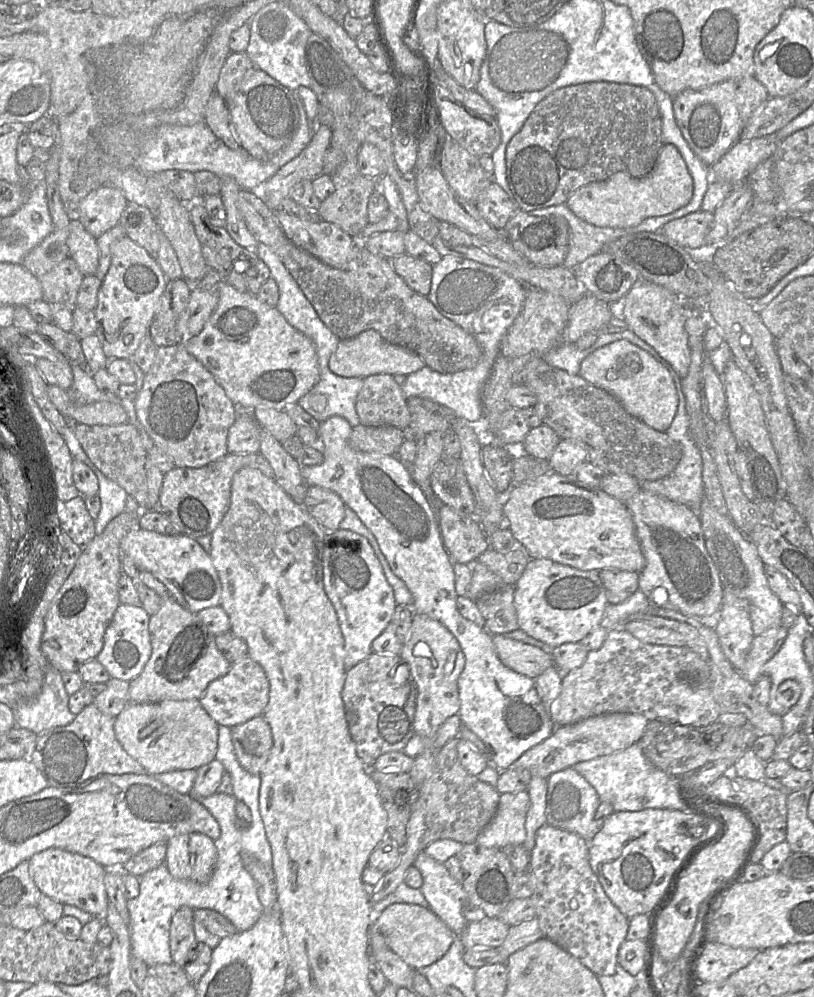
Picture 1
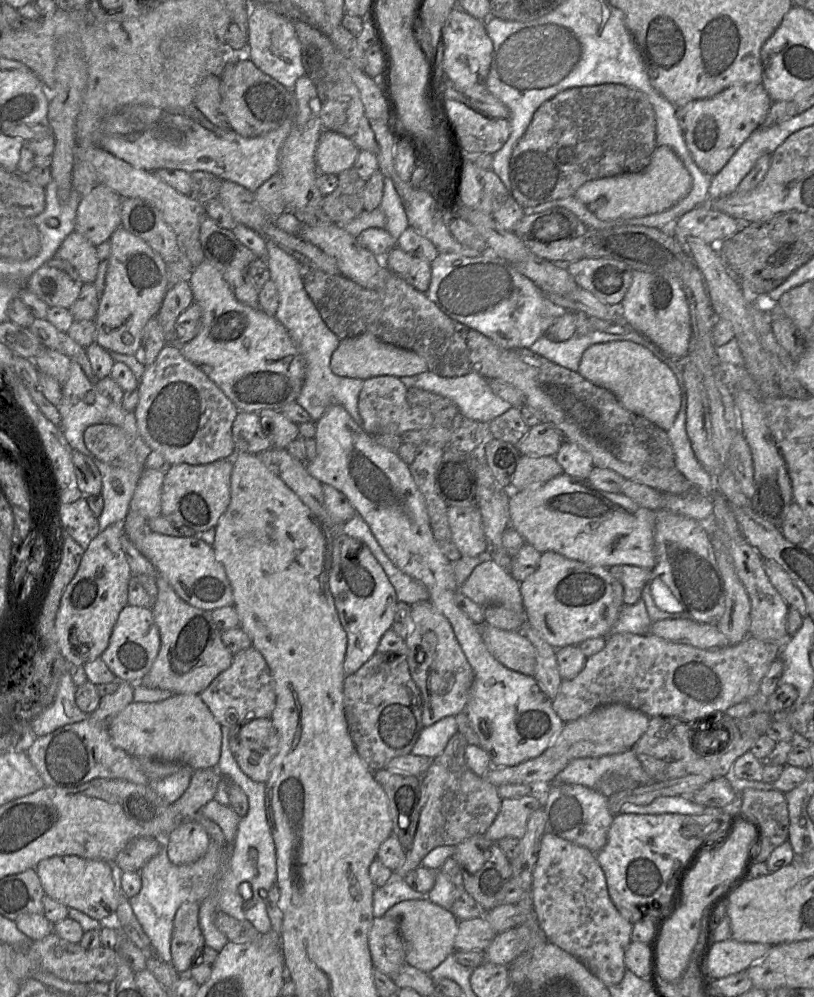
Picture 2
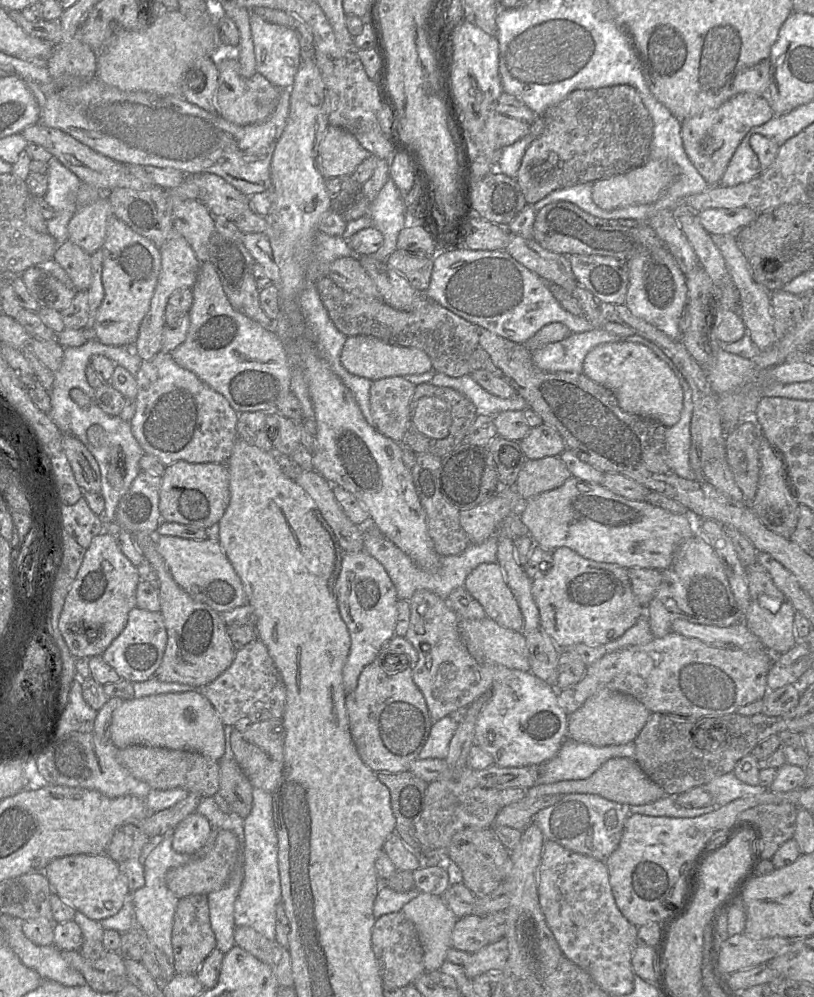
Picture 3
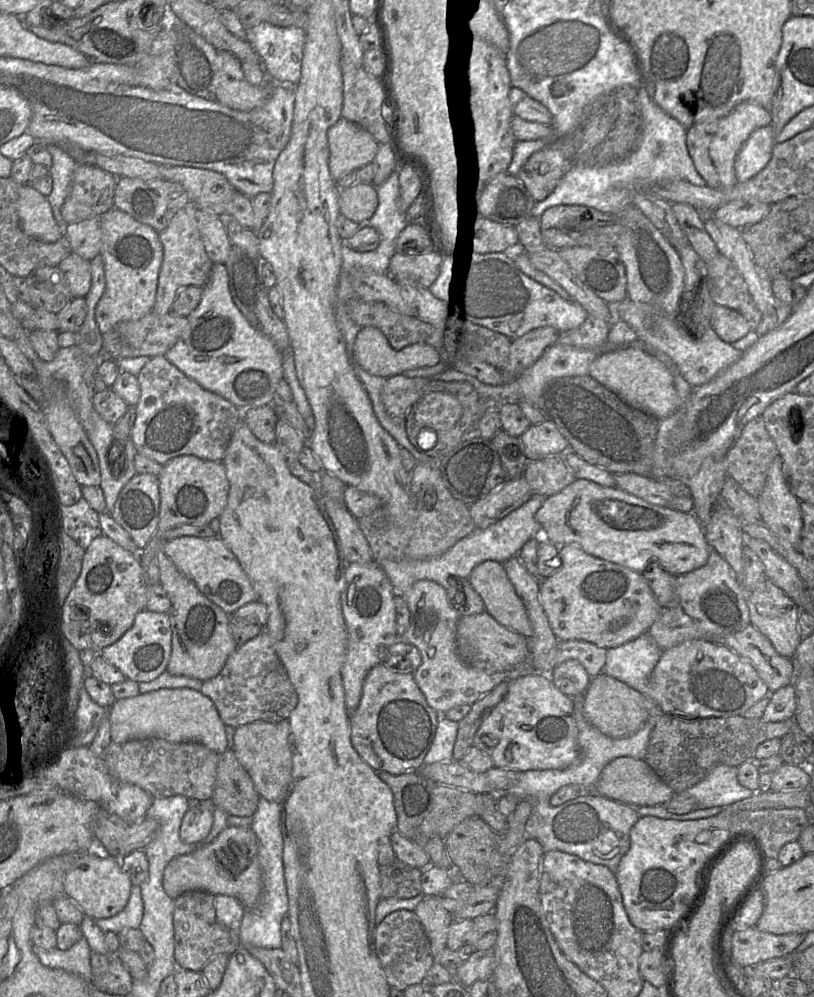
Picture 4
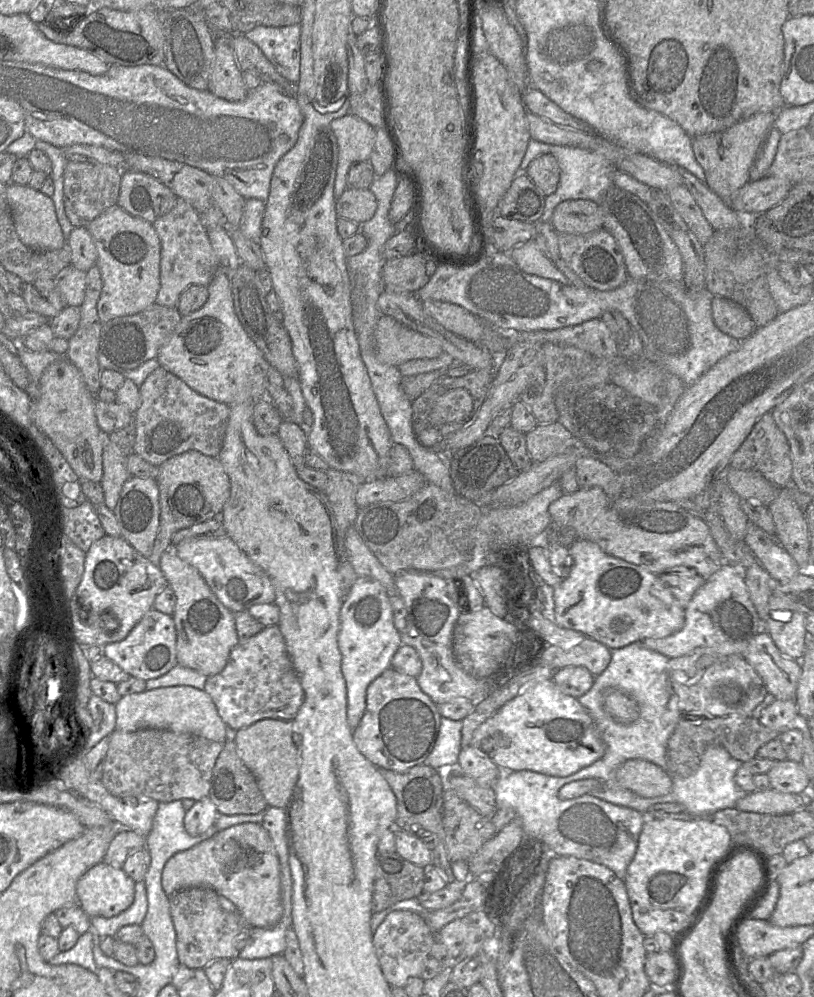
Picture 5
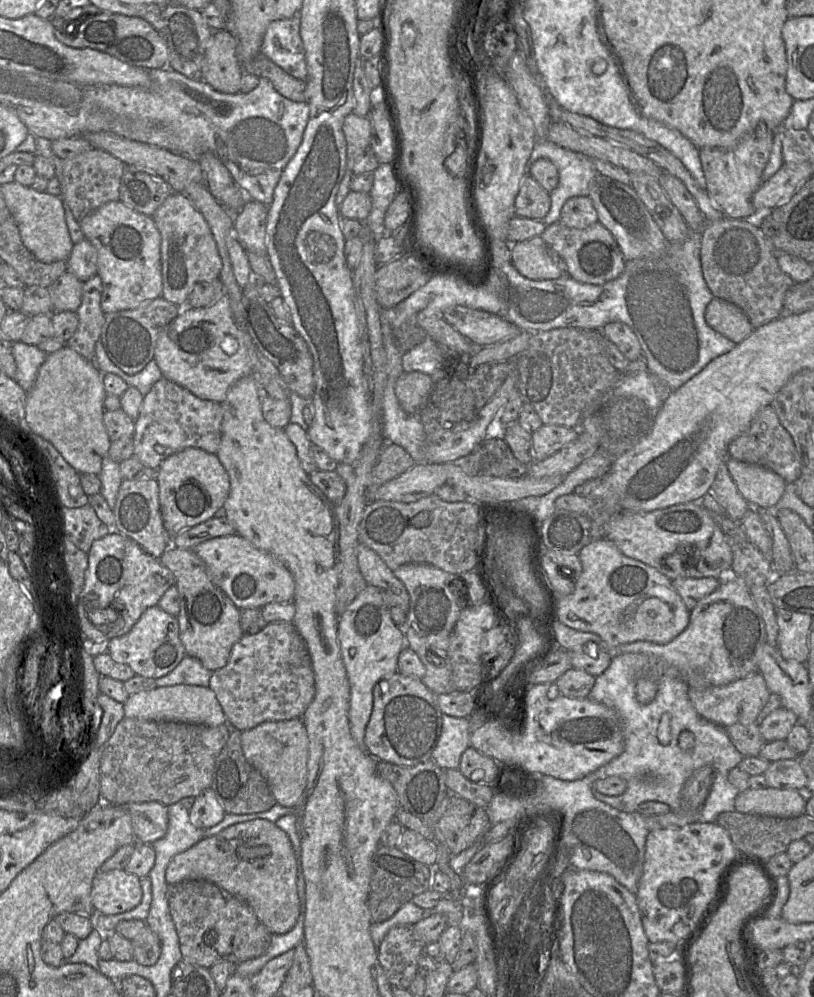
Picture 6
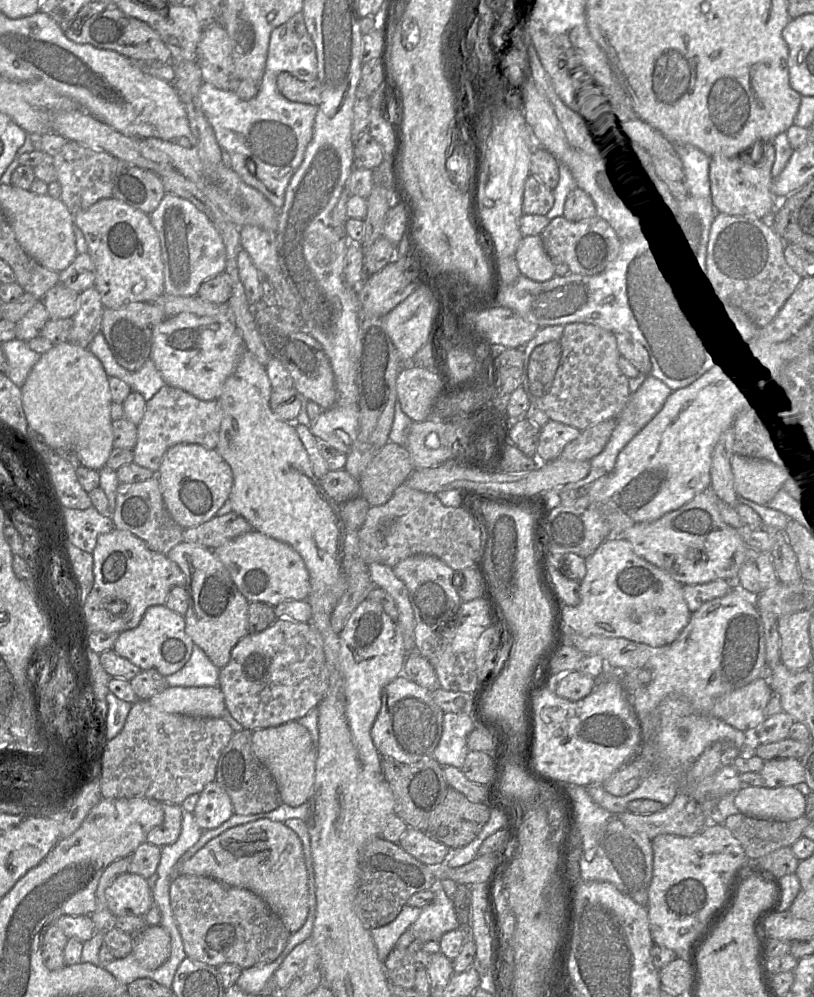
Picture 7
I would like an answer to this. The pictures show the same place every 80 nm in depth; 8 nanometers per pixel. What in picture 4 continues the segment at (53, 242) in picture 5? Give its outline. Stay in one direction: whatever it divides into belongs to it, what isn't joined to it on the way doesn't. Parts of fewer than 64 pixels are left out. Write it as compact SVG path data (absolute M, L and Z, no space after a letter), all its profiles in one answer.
M30 184L20 188L18 215L21 227L28 236L49 243L56 242L63 236L47 197Z

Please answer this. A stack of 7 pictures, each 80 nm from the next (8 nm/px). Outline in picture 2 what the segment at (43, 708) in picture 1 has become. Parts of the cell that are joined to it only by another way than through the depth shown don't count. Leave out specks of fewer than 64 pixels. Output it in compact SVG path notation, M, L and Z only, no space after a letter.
M64 673L54 701L29 725L29 731L34 737L49 734L62 726L80 722L88 717L89 714L81 711L75 703L76 690L70 673Z

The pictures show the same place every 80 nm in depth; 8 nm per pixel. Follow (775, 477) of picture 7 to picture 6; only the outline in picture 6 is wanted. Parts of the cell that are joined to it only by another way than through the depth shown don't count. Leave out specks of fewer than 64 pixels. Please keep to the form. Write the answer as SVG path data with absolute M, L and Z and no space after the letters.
M728 458L727 468L742 497L760 509L774 509L788 485L780 475L759 465Z

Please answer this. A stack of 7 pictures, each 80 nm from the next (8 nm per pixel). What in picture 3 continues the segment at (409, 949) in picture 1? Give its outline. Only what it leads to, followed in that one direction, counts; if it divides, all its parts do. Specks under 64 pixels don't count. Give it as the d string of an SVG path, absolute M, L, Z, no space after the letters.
M420 893L402 907L401 912L410 920L417 931L419 941L423 948L423 964L425 972L439 970L446 961L446 953L451 947L451 935L457 922L457 917L446 905L441 896Z

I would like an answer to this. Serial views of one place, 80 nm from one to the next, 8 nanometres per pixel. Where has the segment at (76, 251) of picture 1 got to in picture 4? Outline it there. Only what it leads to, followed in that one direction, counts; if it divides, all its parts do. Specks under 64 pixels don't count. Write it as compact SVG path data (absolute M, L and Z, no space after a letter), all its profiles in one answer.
M71 252L68 257L60 262L59 269L67 282L73 298L85 298L91 288L90 261Z

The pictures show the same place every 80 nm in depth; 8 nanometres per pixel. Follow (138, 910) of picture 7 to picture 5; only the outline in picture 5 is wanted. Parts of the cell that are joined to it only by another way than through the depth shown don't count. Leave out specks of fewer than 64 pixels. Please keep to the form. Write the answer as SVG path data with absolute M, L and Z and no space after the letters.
M104 861L91 867L77 882L77 903L90 917L110 918L134 901L136 882L120 867Z

